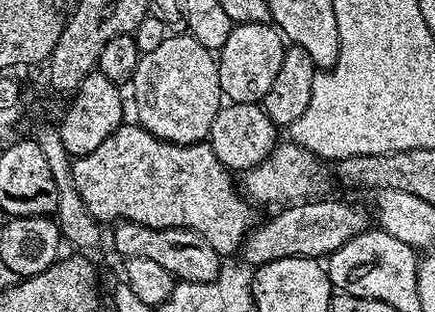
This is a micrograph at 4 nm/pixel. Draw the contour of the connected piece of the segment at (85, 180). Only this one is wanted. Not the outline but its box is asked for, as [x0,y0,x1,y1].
[69,125,253,257]

